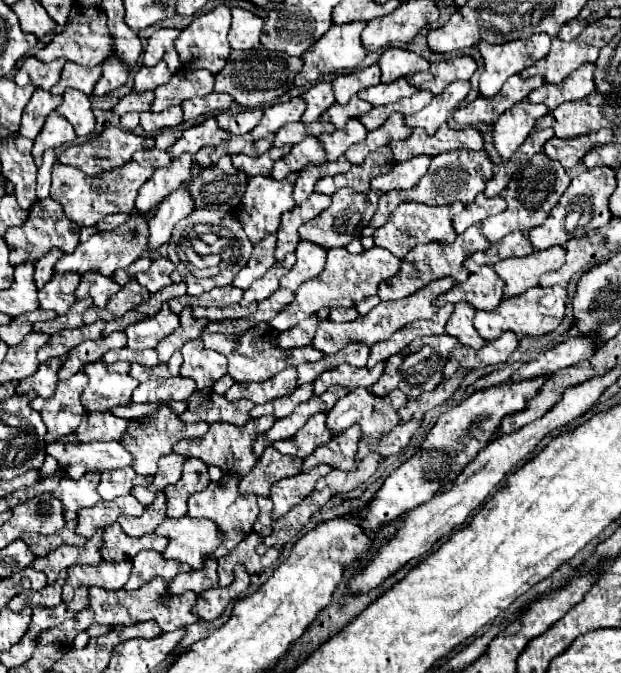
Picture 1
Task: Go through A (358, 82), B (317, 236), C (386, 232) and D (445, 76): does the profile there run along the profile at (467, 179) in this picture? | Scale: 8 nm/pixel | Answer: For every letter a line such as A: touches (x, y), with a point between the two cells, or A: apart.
A: apart
B: touches (373, 215)
C: touches (417, 202)
D: apart

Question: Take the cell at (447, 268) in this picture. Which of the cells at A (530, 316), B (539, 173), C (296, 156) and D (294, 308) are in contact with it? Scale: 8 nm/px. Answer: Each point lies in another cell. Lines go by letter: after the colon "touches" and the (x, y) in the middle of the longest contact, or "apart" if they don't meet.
A: apart
B: touches (484, 235)
C: apart
D: touches (391, 277)

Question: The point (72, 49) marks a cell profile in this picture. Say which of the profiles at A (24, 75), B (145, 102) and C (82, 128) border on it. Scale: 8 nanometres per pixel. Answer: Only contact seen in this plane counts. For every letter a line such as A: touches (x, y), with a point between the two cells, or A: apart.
A: touches (48, 62)
B: apart
C: apart

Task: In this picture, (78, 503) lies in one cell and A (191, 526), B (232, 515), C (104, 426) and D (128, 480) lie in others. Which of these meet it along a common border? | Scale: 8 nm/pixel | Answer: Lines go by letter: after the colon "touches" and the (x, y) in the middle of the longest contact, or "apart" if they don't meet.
A: apart
B: apart
C: apart
D: touches (97, 486)

